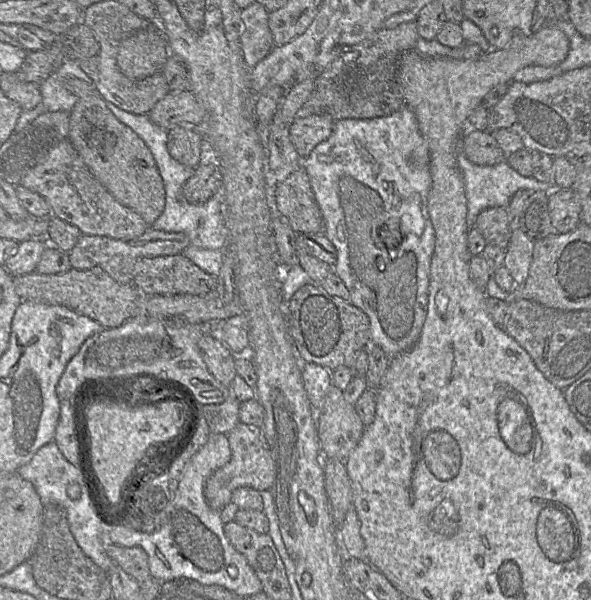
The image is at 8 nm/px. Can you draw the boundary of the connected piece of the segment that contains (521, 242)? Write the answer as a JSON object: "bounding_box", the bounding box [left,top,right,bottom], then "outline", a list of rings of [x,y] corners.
{"bounding_box":[503,228,534,285],"outline":[[[520,228],[512,230],[505,249],[503,266],[509,271],[516,285],[522,284],[527,277],[533,247],[534,242]]]}

